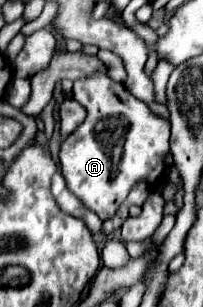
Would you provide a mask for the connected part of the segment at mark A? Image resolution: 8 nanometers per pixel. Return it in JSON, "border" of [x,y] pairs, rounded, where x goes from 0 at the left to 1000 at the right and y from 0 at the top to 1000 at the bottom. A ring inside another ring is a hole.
{"border":[[[468,241],[468,248],[379,261],[360,280],[360,319],[399,345],[419,345],[429,384],[300,469],[300,502],[291,502],[300,554],[320,573],[330,612],[429,678],[478,691],[498,717],[537,717],[567,704],[567,691],[586,684],[586,671],[635,638],[635,625],[655,619],[675,593],[724,593],[734,606],[783,606],[803,593],[803,560],[818,547],[813,515],[833,502],[833,397],[803,378],[744,365],[744,352],[714,332],[675,326],[655,306],[635,306],[635,293],[606,274],[557,267],[517,241]]]}

